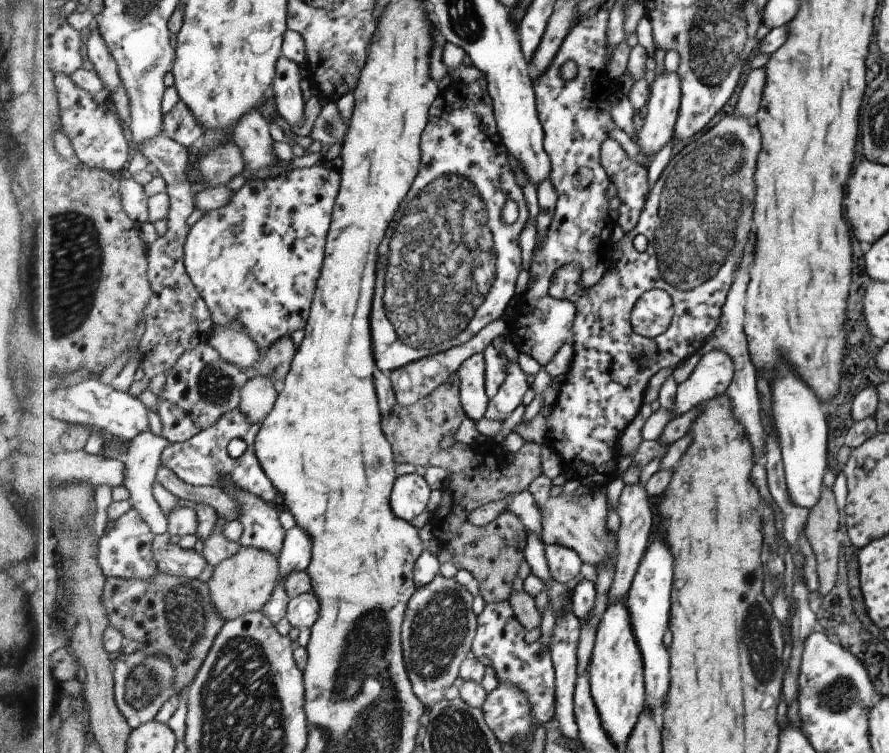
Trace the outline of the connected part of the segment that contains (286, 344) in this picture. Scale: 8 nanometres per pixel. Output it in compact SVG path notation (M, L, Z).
M291 335L280 338L262 356L259 368L257 368L259 376L271 379L275 384L283 386L284 380L292 369L292 362L297 351L298 348Z

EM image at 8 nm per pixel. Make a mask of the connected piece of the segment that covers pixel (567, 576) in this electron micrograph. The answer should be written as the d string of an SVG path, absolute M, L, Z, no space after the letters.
M560 544L547 545L546 557L557 582L569 585L580 577L584 560L575 550Z

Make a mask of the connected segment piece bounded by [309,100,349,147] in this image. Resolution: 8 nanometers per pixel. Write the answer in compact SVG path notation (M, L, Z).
M329 101L316 118L309 134L312 140L321 141L329 147L345 140L348 133L349 121L343 122L335 101Z

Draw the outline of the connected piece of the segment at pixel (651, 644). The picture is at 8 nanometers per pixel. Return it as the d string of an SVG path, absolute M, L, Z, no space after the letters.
M657 536L655 544L650 545L646 550L635 575L628 594L628 611L632 618L637 644L644 655L646 704L657 716L659 724L663 724L663 704L665 704L665 696L667 696L669 680L671 680L671 672L669 672L671 658L669 658L669 650L663 644L663 636L671 622L671 596L673 596L671 590L673 590L673 554L669 552L669 546L663 542L663 538Z

